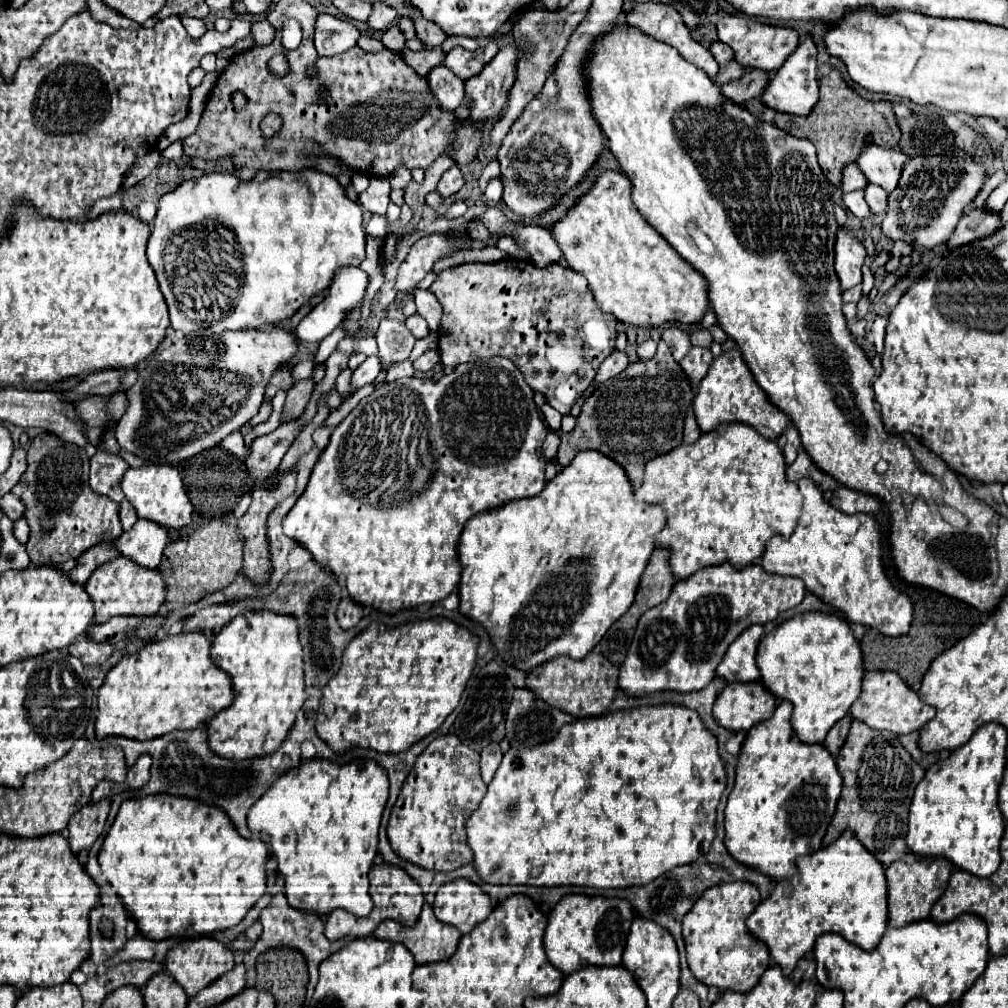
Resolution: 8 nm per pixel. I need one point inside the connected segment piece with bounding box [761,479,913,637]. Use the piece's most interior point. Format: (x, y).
(839, 558)

